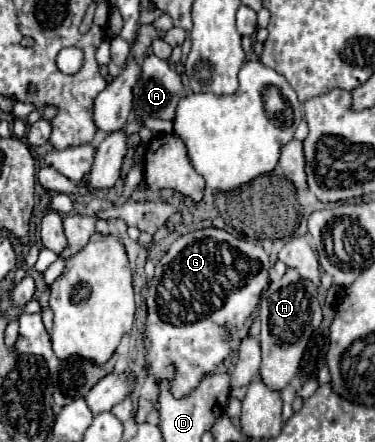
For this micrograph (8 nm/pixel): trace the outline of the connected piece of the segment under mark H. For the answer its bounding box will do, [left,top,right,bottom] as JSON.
[259,270,321,390]

